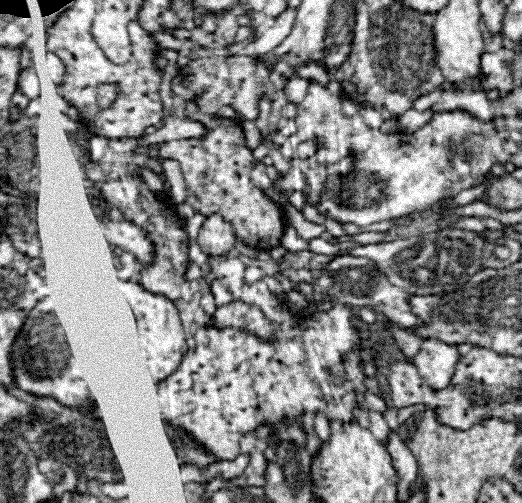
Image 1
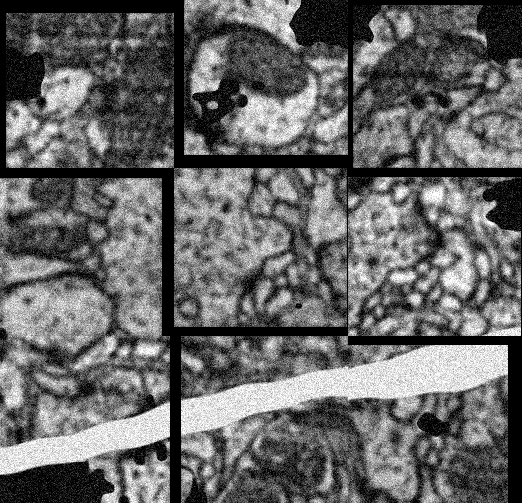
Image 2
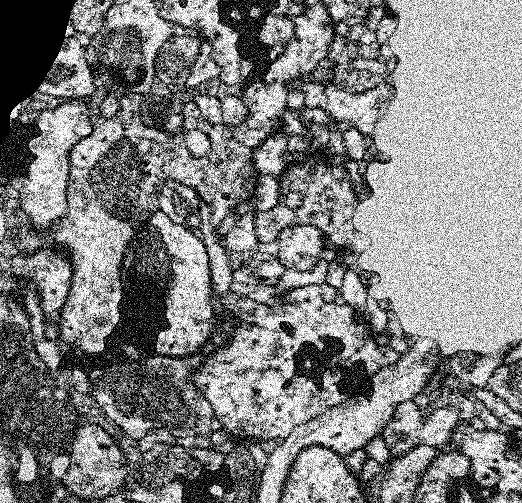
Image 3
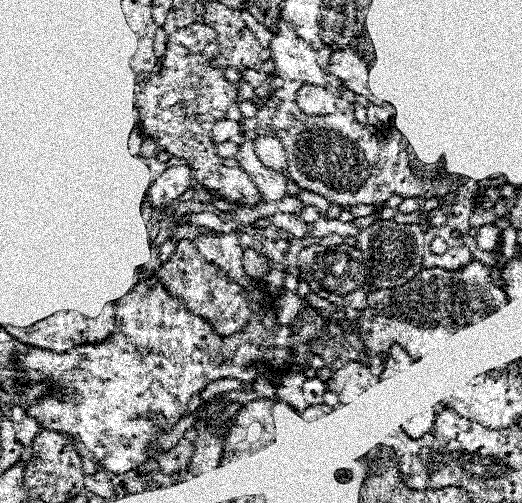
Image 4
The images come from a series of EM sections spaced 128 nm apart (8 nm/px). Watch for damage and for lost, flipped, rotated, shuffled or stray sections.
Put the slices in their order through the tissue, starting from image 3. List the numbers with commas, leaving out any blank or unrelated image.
3, 2, 1, 4

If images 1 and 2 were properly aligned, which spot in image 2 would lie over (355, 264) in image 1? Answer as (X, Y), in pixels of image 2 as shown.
(299, 356)

